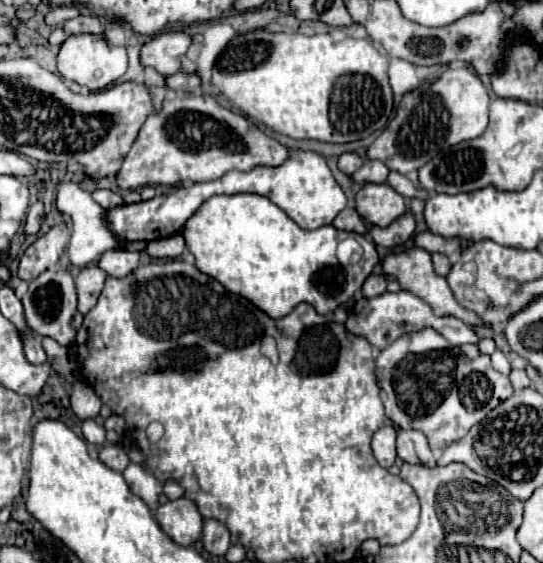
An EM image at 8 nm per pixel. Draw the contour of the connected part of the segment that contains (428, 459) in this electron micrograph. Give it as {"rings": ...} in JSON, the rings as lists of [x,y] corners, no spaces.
{"rings":[[[400,429],[398,431],[398,441],[396,441],[396,451],[398,457],[404,459],[406,463],[412,465],[426,465],[426,467],[434,467],[436,459],[434,453],[428,447],[426,435],[422,431],[414,431],[414,429]]]}

